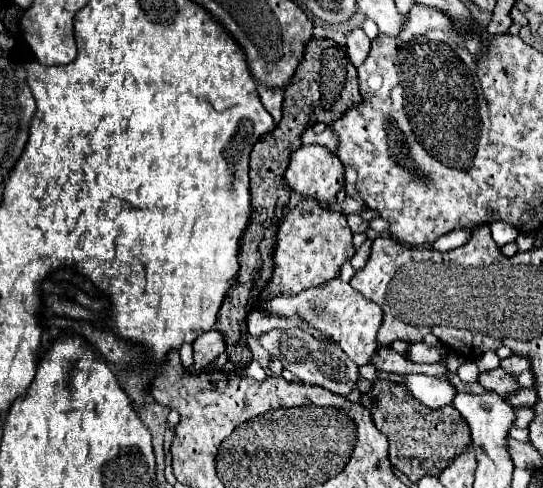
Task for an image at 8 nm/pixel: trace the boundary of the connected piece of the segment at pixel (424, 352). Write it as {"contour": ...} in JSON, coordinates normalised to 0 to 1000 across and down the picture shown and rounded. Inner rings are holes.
{"contour":[[[775,699],[775,703],[764,703],[764,707],[753,711],[750,736],[761,740],[761,744],[808,744],[808,740],[820,736],[823,723],[827,719],[823,719],[823,711],[816,703],[808,703],[801,711],[790,711],[790,707],[783,707]]]}

